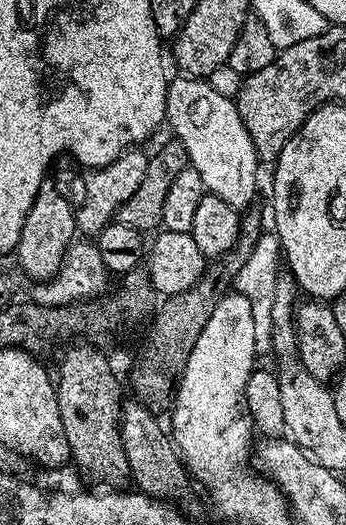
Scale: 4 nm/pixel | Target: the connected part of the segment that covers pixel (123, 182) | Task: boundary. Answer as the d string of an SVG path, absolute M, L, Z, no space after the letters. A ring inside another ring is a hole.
M139 146L130 148L128 152L121 154L121 158L109 162L109 166L83 170L80 171L80 176L72 178L69 195L75 211L75 227L82 235L83 232L87 235L84 237L98 237L99 232L118 217L121 206L125 206L125 202L133 198L145 178L147 169L149 156L146 151L143 153L143 150Z

